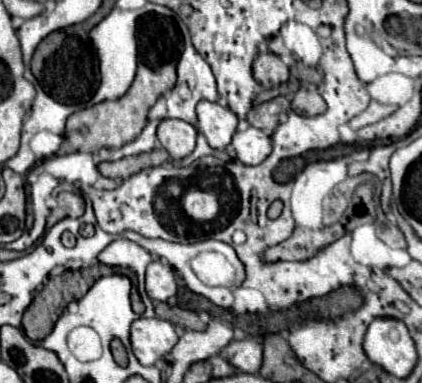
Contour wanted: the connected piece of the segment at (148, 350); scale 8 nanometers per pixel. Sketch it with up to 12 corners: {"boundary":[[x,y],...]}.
{"boundary":[[138,318],[132,352],[152,366],[178,342],[174,324]]}

